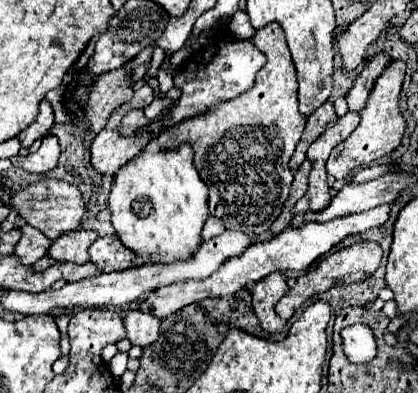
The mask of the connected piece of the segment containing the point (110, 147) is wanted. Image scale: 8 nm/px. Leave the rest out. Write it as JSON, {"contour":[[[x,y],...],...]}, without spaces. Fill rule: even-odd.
{"contour":[[[118,111],[109,119],[105,127],[91,141],[90,161],[93,169],[101,175],[115,175],[125,163],[129,163],[141,149],[149,143],[149,139],[123,139],[115,129],[126,113]]]}

